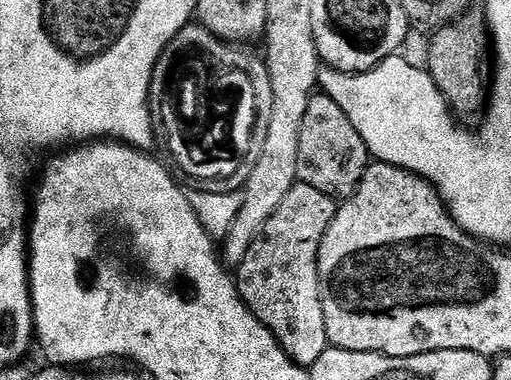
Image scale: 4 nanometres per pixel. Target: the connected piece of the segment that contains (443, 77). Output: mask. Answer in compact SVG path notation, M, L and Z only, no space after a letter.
M465 24L445 25L432 34L427 66L429 78L458 118L480 114L487 101L486 90L481 90L481 60L485 57L485 49L487 53L487 29L484 24Z

